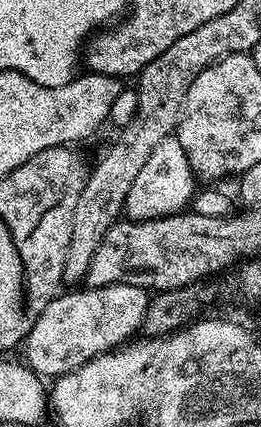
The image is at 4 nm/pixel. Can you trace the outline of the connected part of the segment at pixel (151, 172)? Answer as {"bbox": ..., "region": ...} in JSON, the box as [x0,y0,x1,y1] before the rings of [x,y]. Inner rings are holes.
{"bbox":[125,135,197,220],"region":[[[178,135],[166,136],[149,154],[141,166],[133,186],[127,192],[125,216],[129,220],[156,220],[162,216],[174,216],[192,203],[197,192],[197,177],[189,166],[189,158],[181,146]]]}

